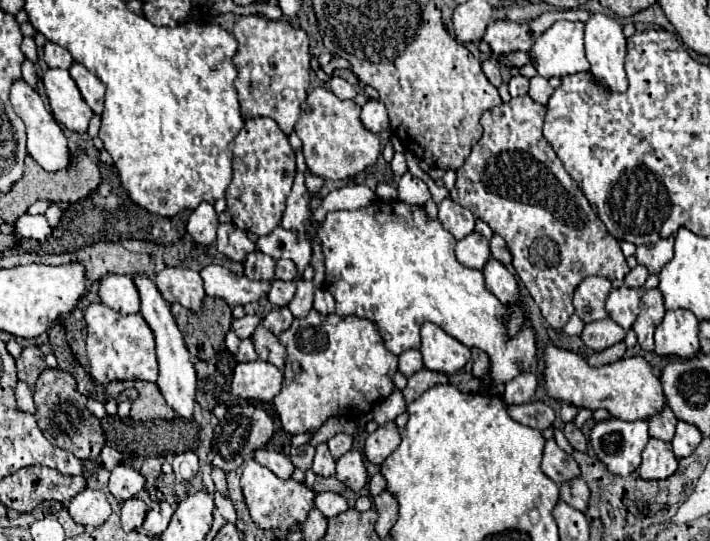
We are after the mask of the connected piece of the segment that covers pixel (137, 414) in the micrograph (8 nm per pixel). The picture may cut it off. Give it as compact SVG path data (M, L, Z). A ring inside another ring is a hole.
M116 381L112 382L111 386L113 386L111 390L106 390L111 396L117 396L131 387L138 390L138 398L132 402L132 410L130 410L130 416L134 420L154 420L154 418L170 420L170 418L174 418L174 410L170 410L170 406L166 406L166 400L162 398L162 392L158 390L156 382Z

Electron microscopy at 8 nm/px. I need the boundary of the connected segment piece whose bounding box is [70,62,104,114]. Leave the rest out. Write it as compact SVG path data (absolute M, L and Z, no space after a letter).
M76 62L70 66L70 76L74 78L82 98L86 100L86 104L96 114L102 114L102 108L104 108L104 84L92 72L88 72L82 64L76 64Z

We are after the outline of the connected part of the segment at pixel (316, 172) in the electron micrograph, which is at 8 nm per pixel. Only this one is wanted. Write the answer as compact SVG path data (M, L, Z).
M324 86L314 88L308 94L294 130L302 140L306 166L312 176L320 176L324 180L346 180L376 164L382 146L378 136L362 126L360 110L362 108L354 100L338 100L334 92Z

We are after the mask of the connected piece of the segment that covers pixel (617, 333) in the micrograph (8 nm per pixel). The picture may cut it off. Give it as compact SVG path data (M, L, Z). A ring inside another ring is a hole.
M604 318L598 322L586 324L580 338L588 348L600 352L600 350L606 350L606 348L622 342L624 336L626 336L624 328L620 328L612 318Z

